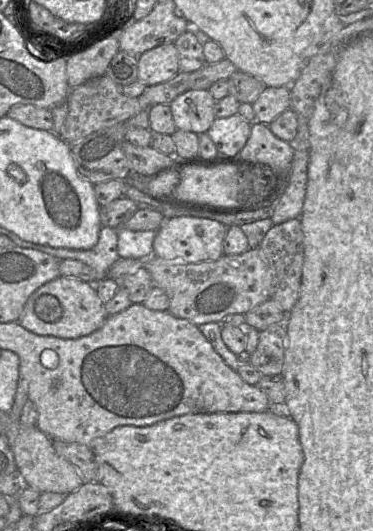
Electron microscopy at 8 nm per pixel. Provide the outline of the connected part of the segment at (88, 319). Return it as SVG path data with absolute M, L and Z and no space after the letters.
M59 276L39 287L28 298L18 322L29 331L63 339L77 339L98 330L107 319L105 303L94 284Z

